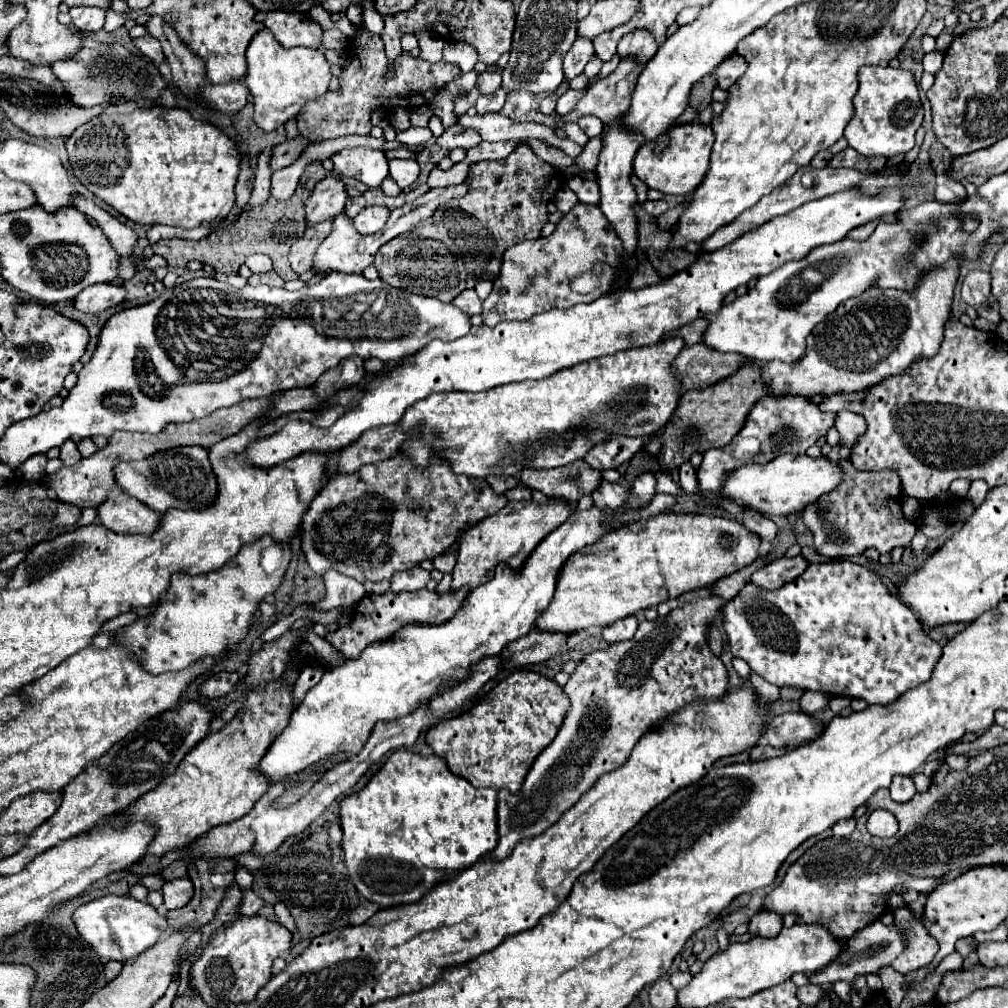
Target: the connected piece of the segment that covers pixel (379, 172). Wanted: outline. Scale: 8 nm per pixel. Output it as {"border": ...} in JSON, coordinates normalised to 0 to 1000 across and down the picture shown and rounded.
{"border":[[[344,146],[328,154],[330,168],[340,176],[352,176],[366,186],[376,186],[386,174],[384,156],[380,150],[366,146]]]}

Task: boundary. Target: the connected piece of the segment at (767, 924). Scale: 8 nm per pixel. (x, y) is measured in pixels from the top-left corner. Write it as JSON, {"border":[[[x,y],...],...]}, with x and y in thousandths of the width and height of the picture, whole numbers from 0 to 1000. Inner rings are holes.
{"border":[[[753,904],[743,914],[743,922],[741,924],[747,930],[771,930],[771,926],[775,922],[777,922],[775,920],[775,910],[771,910],[769,906],[763,906],[763,904]]]}

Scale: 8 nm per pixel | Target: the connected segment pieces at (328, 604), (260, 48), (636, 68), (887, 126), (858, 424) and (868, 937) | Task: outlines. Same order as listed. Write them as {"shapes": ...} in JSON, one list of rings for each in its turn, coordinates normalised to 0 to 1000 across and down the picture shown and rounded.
{"shapes":[[[[326,564],[320,570],[320,576],[324,582],[324,592],[313,600],[316,606],[326,606],[332,602],[350,604],[354,600],[354,596],[358,596],[358,592],[362,592],[362,584],[354,574],[338,570],[330,564]]],[[[259,29],[255,37],[249,39],[243,57],[245,57],[243,84],[251,94],[253,122],[261,130],[271,130],[283,124],[289,116],[293,116],[301,108],[305,100],[318,96],[326,88],[328,68],[322,59],[322,53],[318,49],[307,47],[283,49],[277,45],[277,41],[267,29]]],[[[626,57],[616,59],[612,68],[600,76],[592,78],[578,98],[570,104],[570,108],[559,116],[559,120],[572,120],[578,114],[590,114],[598,122],[614,118],[626,104],[628,88],[632,84],[632,76],[636,74],[638,64]]],[[[858,64],[852,68],[850,76],[852,90],[846,98],[848,114],[838,126],[842,146],[858,156],[886,156],[890,152],[900,152],[908,144],[908,130],[916,120],[916,106],[906,74],[898,68]]],[[[832,408],[828,416],[828,424],[832,426],[838,443],[846,443],[848,436],[858,428],[858,416],[844,408]]],[[[868,914],[866,918],[858,918],[858,922],[850,924],[842,932],[842,945],[836,945],[834,953],[828,953],[828,957],[818,961],[818,965],[805,967],[805,975],[809,975],[809,977],[822,977],[822,975],[828,975],[828,973],[844,973],[848,967],[868,965],[870,961],[884,957],[886,951],[894,943],[896,943],[896,930],[894,930],[894,926],[890,926],[886,922],[886,918],[878,920],[874,914]]]]}

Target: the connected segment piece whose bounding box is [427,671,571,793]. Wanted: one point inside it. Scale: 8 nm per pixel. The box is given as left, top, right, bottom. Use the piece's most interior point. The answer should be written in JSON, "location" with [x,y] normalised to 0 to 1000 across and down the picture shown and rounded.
{"location":[491,737]}

